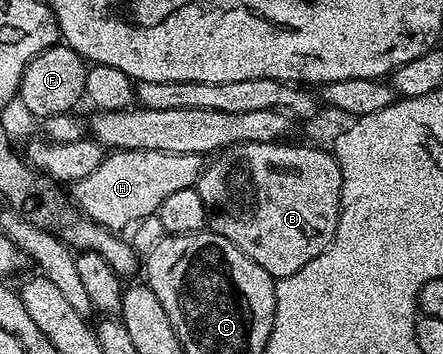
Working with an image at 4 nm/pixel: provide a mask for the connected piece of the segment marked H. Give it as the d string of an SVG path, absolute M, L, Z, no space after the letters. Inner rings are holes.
M155 149L109 151L87 177L72 185L71 199L77 210L114 233L132 228L140 219L156 215L159 205L179 189L196 187L203 170L202 156L195 153L163 153Z

